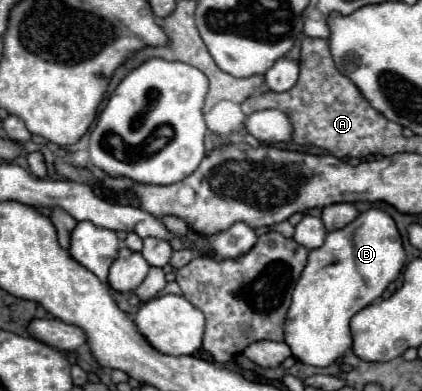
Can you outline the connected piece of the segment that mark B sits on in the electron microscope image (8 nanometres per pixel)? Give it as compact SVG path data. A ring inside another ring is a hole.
M371 208L363 214L359 214L357 220L353 220L353 224L347 224L341 230L329 232L325 244L321 248L309 252L307 266L301 272L299 282L295 284L291 306L289 306L285 322L283 322L285 344L291 348L293 356L299 362L317 366L317 368L325 368L325 366L331 366L333 362L337 362L353 346L353 336L351 336L351 328L349 328L351 318L359 310L363 310L365 306L369 306L371 302L381 298L383 290L389 286L389 282L393 282L399 276L403 266L405 266L405 250L401 252L401 236L397 232L393 218L387 216L383 210Z

